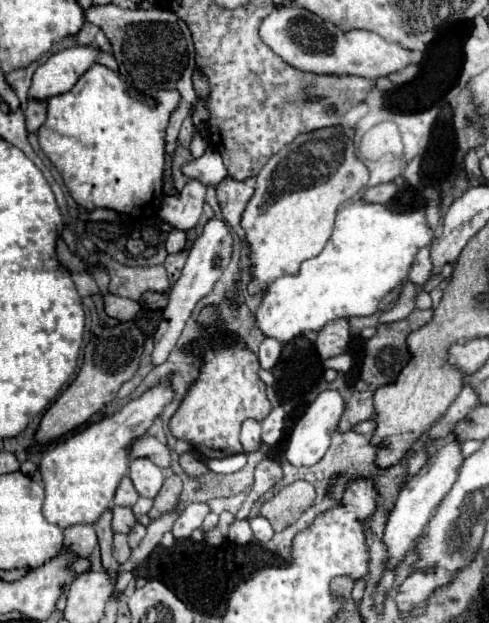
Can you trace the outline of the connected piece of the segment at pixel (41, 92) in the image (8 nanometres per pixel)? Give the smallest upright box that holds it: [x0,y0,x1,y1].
[28,47,118,101]

